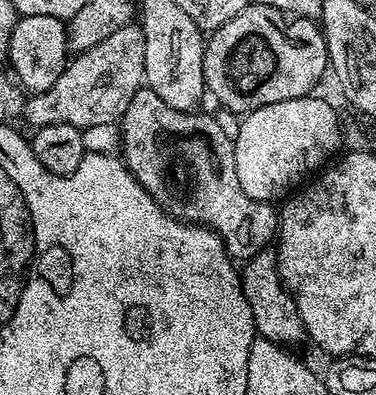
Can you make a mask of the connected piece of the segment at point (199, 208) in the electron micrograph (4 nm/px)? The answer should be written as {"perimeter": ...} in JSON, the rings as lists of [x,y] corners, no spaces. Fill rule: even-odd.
{"perimeter":[[[141,87],[136,92],[134,99],[126,107],[124,116],[118,122],[120,131],[120,149],[122,160],[128,169],[136,176],[138,183],[151,197],[160,199],[164,193],[164,147],[158,142],[158,133],[169,137],[180,148],[188,169],[192,172],[192,210],[189,211],[187,220],[192,223],[207,225],[218,234],[226,247],[228,254],[237,262],[246,263],[250,258],[256,257],[269,248],[268,244],[275,242],[278,237],[278,213],[269,202],[250,199],[246,191],[242,191],[242,183],[238,183],[238,167],[234,163],[234,147],[236,146],[233,134],[228,133],[220,126],[216,117],[211,117],[205,111],[190,113],[174,111],[159,95],[147,87]]]}

